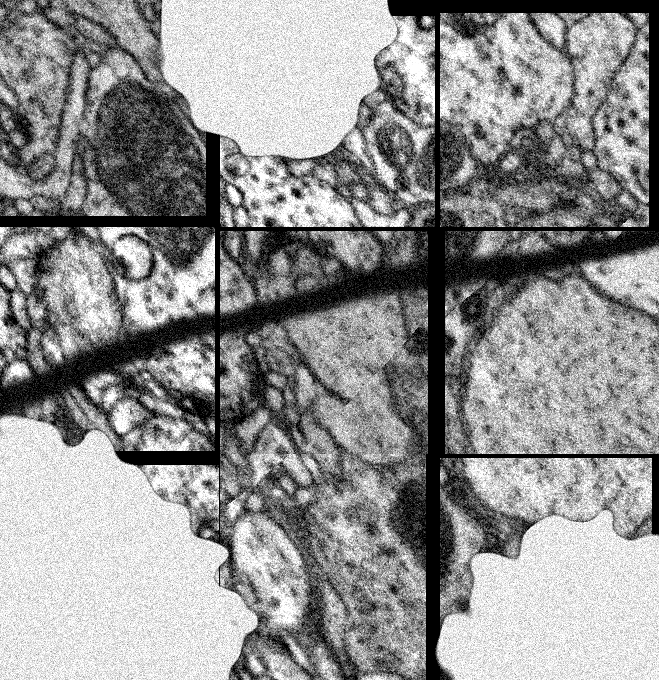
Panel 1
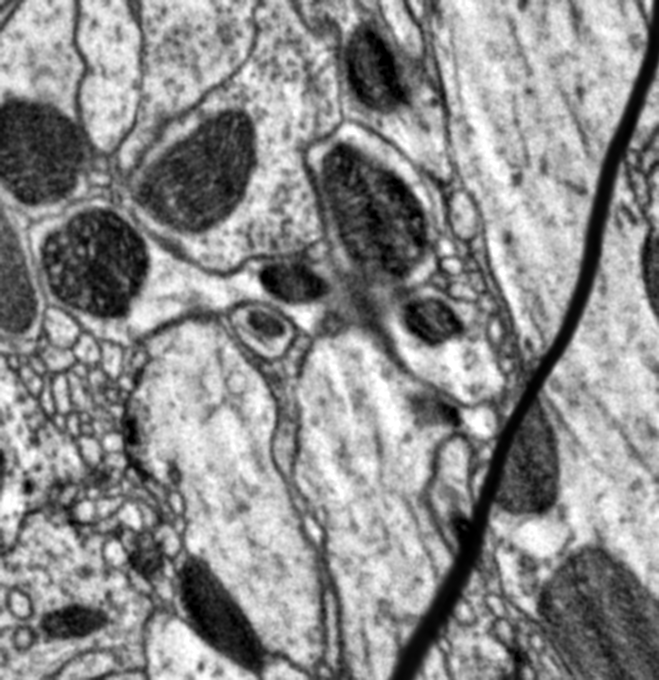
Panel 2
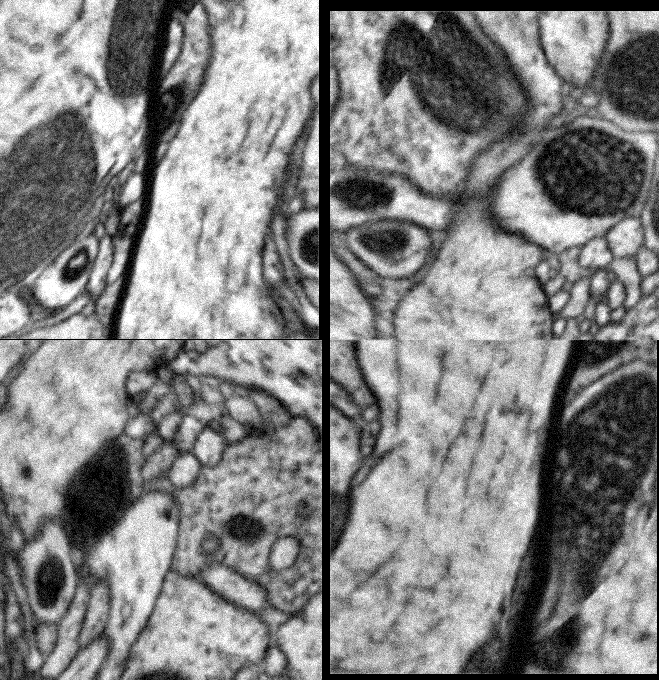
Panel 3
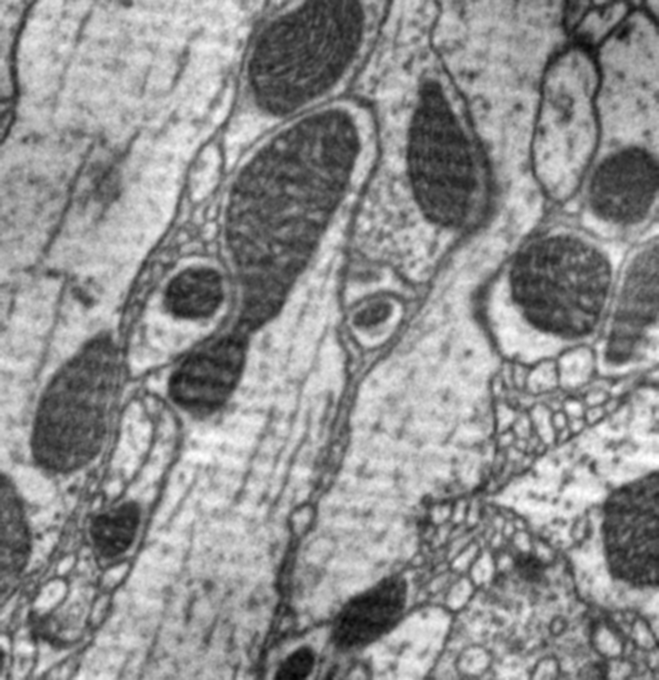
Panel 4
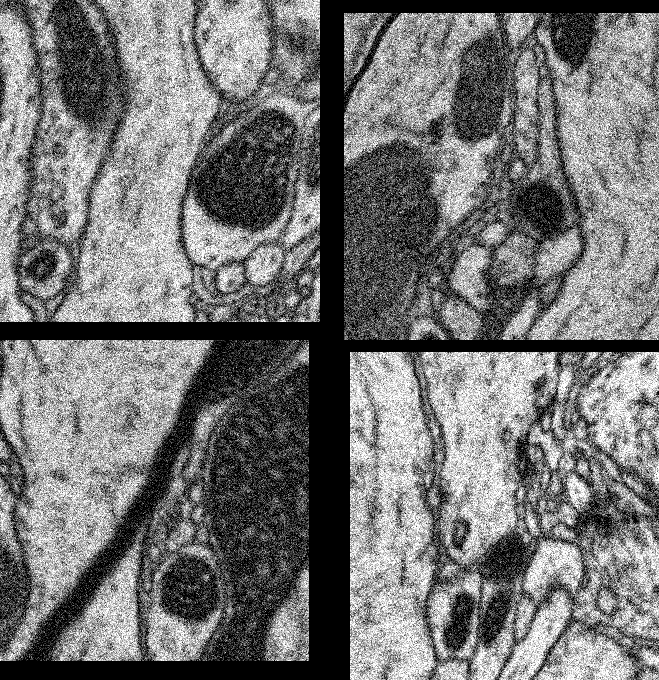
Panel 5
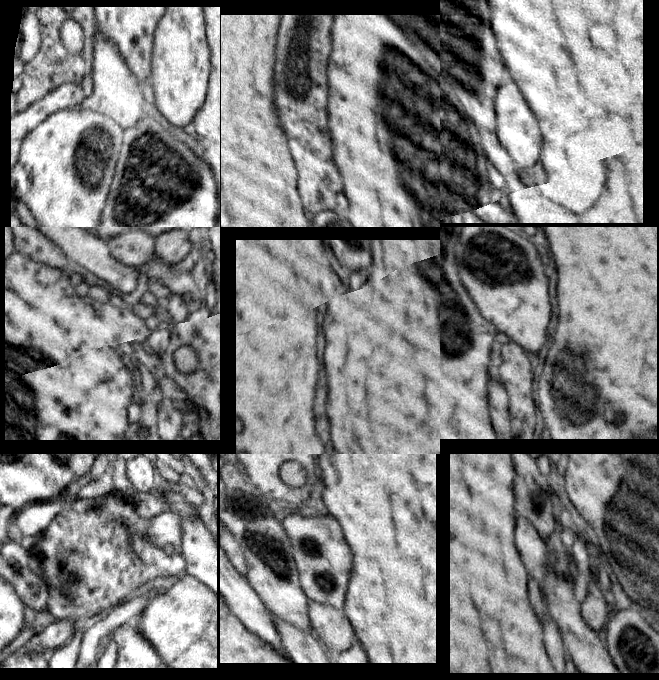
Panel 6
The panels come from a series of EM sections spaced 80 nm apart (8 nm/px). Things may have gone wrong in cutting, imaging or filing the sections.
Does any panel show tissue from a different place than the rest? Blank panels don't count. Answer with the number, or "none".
1

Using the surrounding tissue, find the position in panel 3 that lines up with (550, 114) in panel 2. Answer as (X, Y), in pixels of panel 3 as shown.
(486, 360)

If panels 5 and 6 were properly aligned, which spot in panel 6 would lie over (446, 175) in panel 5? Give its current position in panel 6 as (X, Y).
(607, 472)

